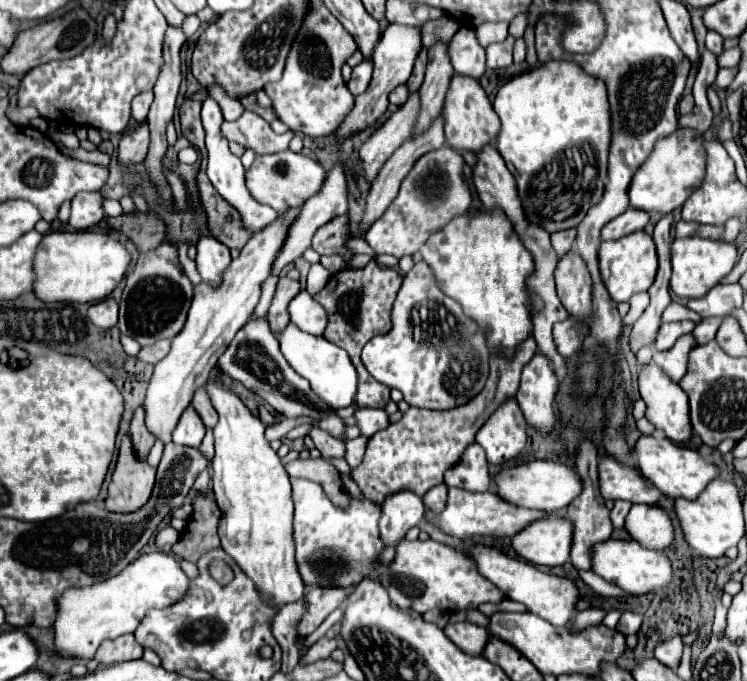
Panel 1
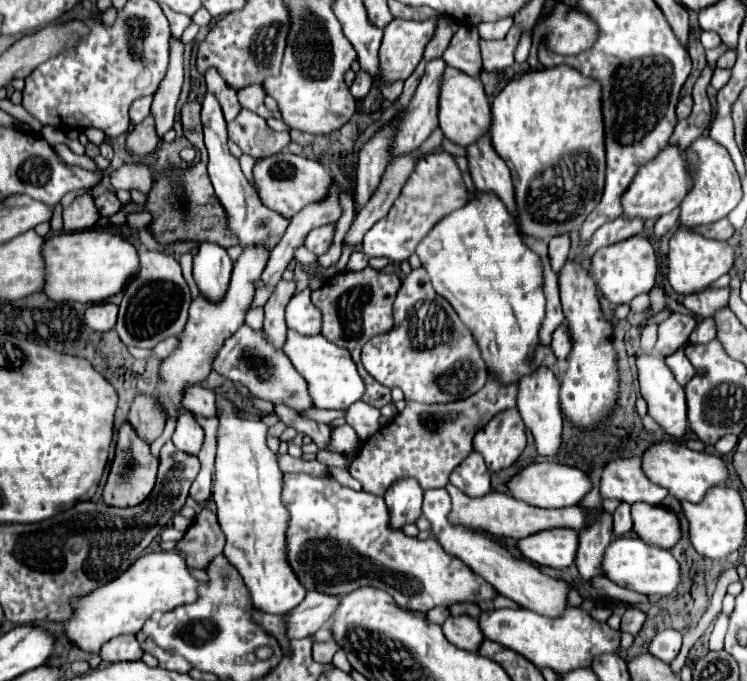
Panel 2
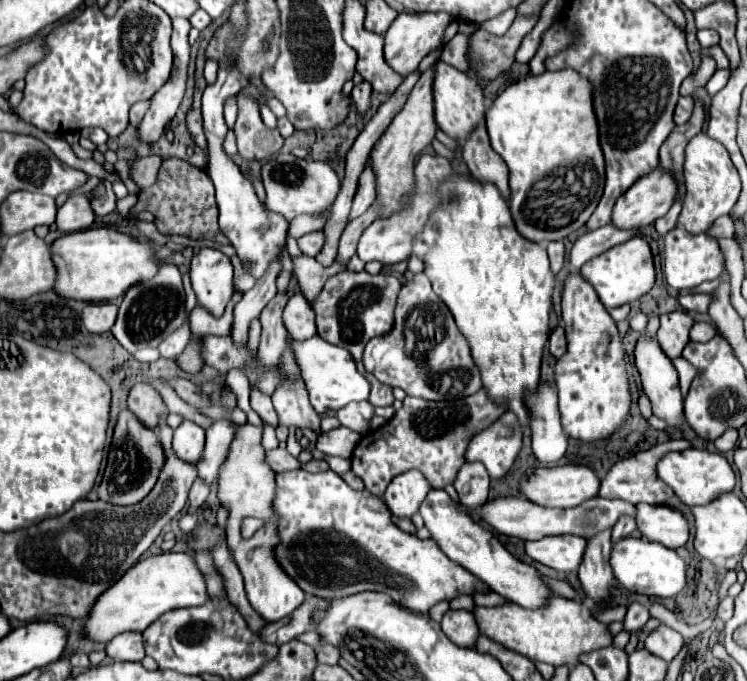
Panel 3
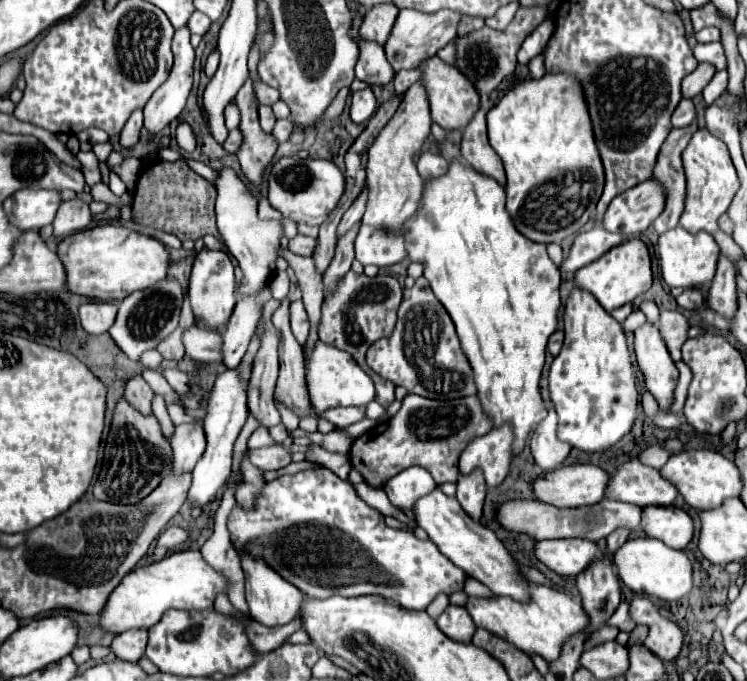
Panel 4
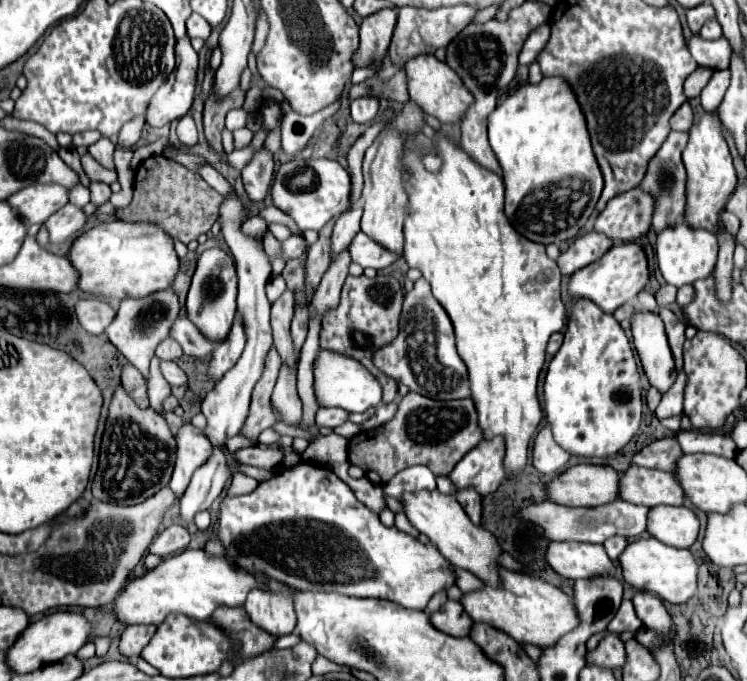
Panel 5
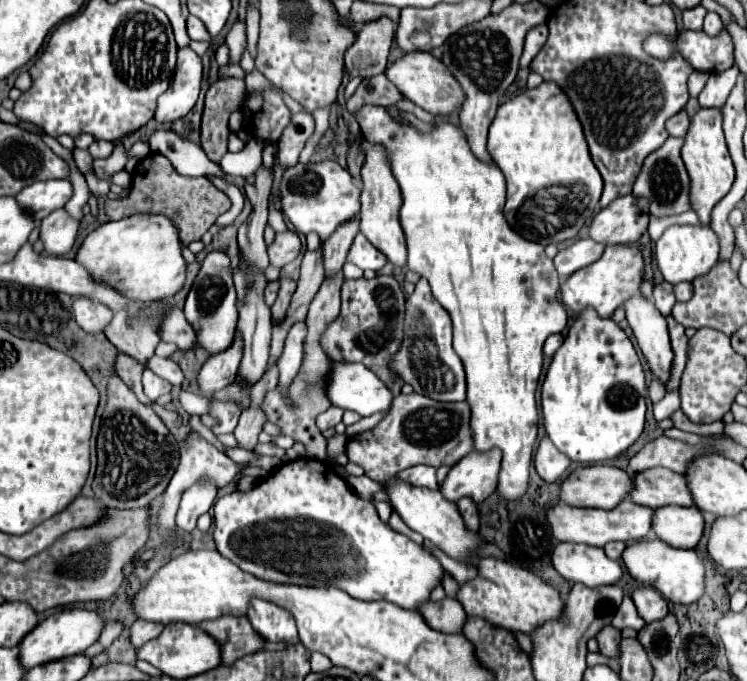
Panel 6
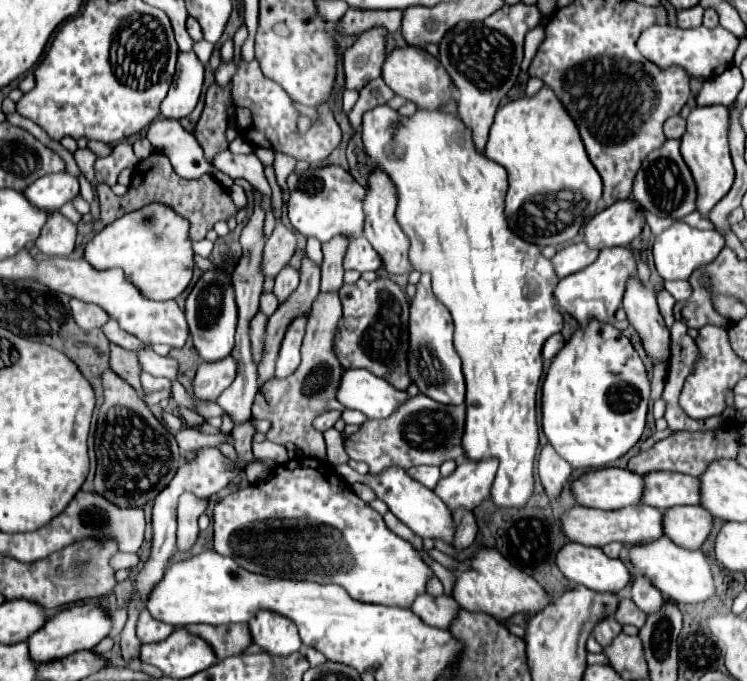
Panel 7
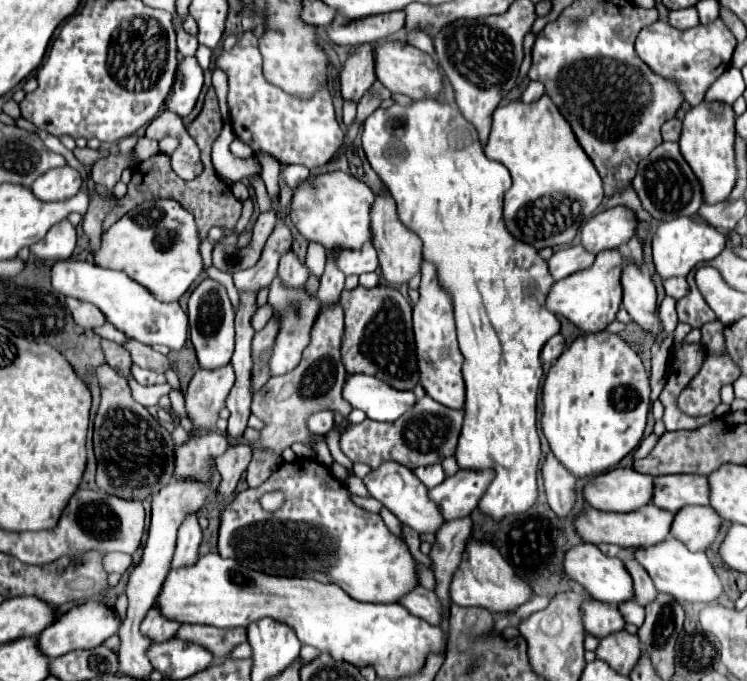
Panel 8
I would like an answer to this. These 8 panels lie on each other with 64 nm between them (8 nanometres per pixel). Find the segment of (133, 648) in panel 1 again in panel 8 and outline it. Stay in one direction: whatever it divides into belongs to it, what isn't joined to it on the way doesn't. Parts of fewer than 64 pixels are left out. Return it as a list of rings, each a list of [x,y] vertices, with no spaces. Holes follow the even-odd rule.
[[[152,608],[140,624],[140,632],[144,636],[148,636],[152,642],[166,642],[168,638],[176,636],[178,628],[180,628],[180,624],[162,618],[156,608]]]

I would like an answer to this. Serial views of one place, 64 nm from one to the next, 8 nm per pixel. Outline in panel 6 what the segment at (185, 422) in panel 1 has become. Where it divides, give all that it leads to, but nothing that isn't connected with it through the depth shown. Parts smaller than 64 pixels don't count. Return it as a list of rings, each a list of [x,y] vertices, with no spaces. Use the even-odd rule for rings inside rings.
[[[188,432],[186,440],[184,440],[184,446],[182,446],[182,450],[180,450],[178,468],[176,468],[176,472],[174,472],[174,476],[172,476],[172,480],[170,480],[170,484],[168,484],[168,488],[166,488],[164,494],[162,494],[162,508],[160,508],[160,512],[158,512],[158,526],[160,526],[160,530],[162,530],[164,534],[168,534],[168,532],[174,530],[174,524],[176,524],[174,518],[176,518],[176,510],[178,510],[180,496],[182,496],[182,492],[188,490],[198,478],[208,476],[208,478],[212,478],[212,480],[222,488],[222,486],[226,486],[230,480],[234,480],[234,478],[238,476],[238,470],[240,470],[240,468],[242,468],[240,464],[232,462],[226,454],[218,452],[218,450],[216,450],[212,444],[208,444],[200,434]]]

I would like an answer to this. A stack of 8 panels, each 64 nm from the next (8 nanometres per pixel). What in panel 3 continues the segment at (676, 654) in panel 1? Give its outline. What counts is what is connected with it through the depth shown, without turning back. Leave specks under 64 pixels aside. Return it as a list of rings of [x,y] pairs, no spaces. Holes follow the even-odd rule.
[[[660,626],[646,640],[648,652],[666,660],[666,662],[670,662],[682,650],[682,646],[684,646],[684,638],[668,626]]]

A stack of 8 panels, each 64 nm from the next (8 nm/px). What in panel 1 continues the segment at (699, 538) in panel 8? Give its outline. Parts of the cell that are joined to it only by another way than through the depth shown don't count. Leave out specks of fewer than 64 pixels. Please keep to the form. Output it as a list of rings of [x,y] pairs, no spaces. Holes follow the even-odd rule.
[[[634,504],[626,516],[624,528],[640,546],[650,550],[664,550],[674,540],[672,522],[658,506]]]

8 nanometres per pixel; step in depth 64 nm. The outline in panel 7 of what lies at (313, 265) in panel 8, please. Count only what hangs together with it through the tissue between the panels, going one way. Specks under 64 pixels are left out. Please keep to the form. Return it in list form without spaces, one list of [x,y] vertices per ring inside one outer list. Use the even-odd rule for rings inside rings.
[[[308,238],[305,251],[307,256],[310,256],[314,262],[320,264],[320,260],[322,260],[322,250],[320,250],[320,242],[318,242],[316,238]]]

